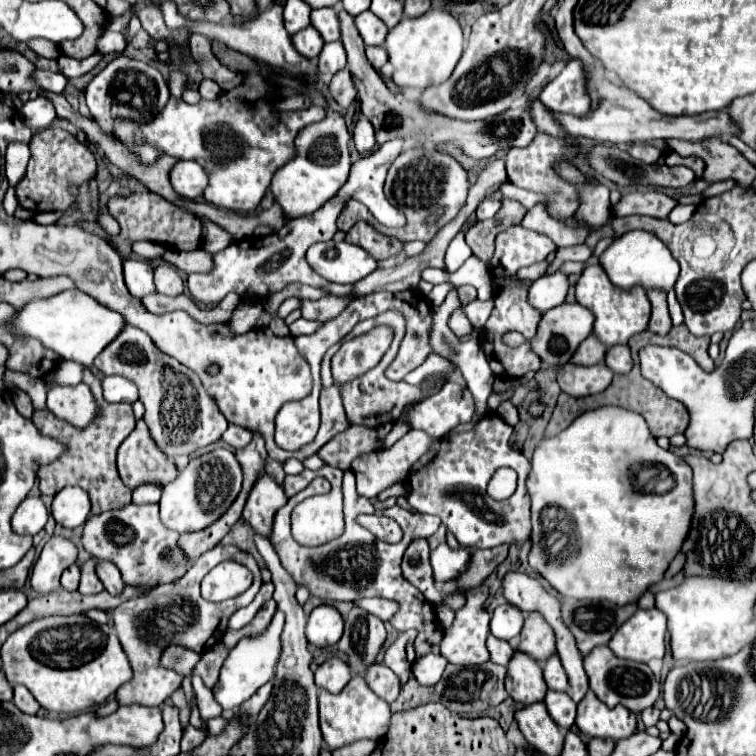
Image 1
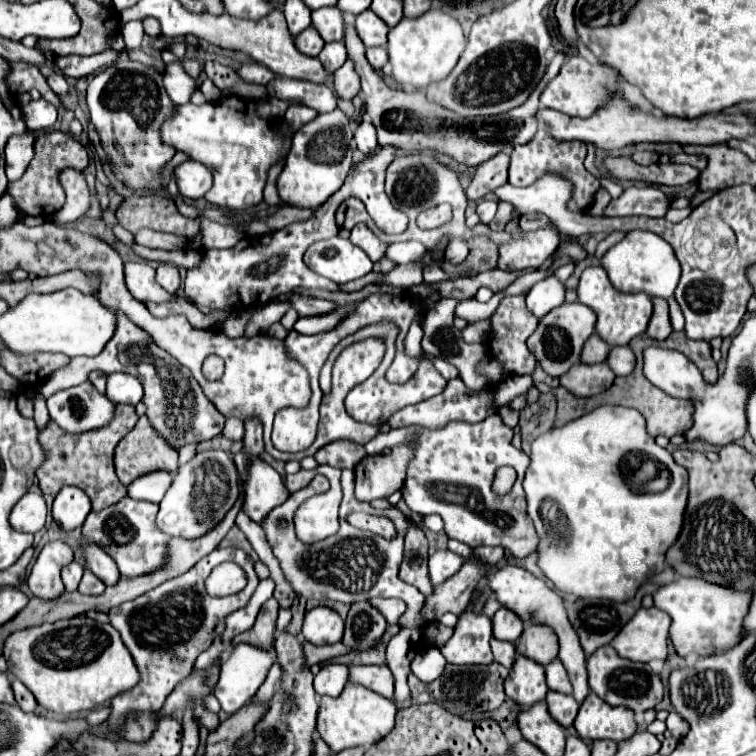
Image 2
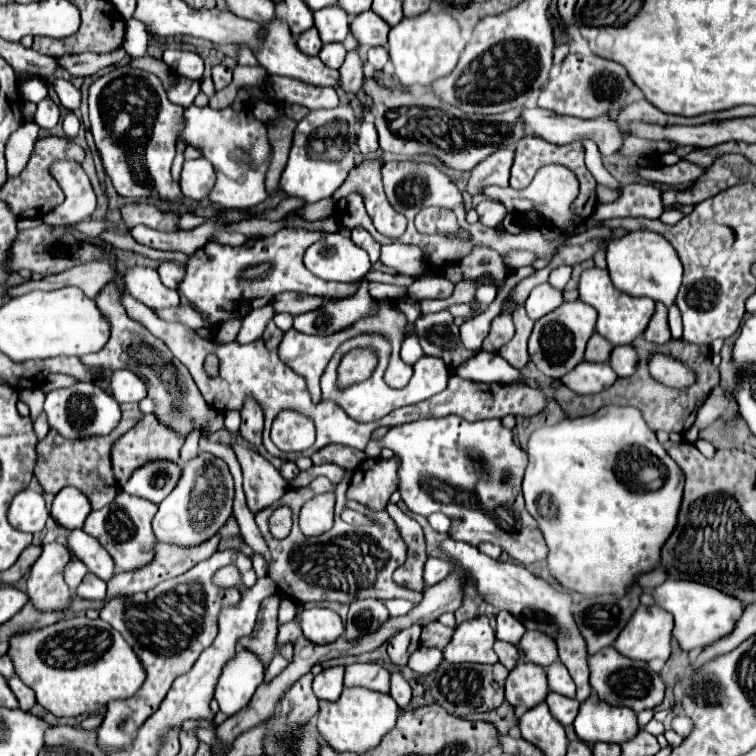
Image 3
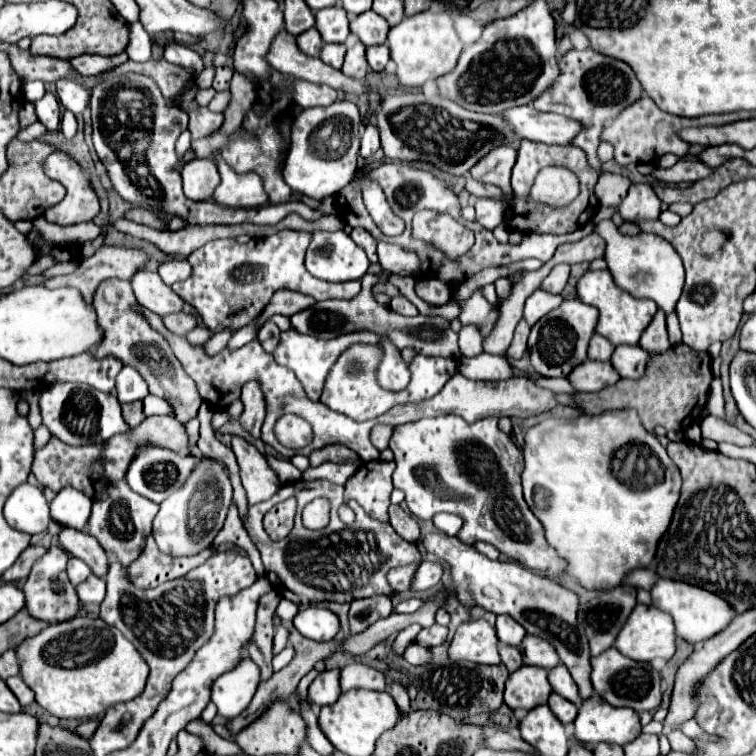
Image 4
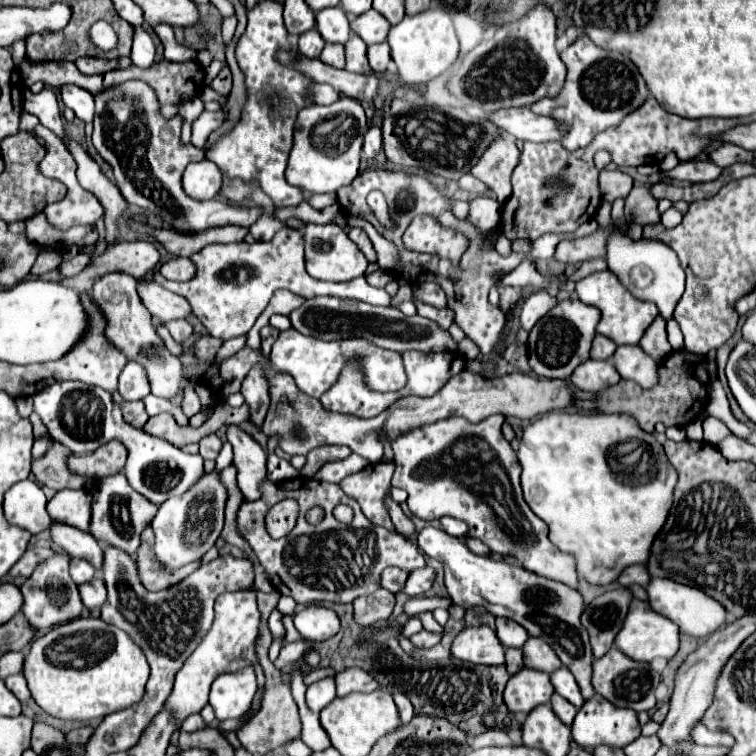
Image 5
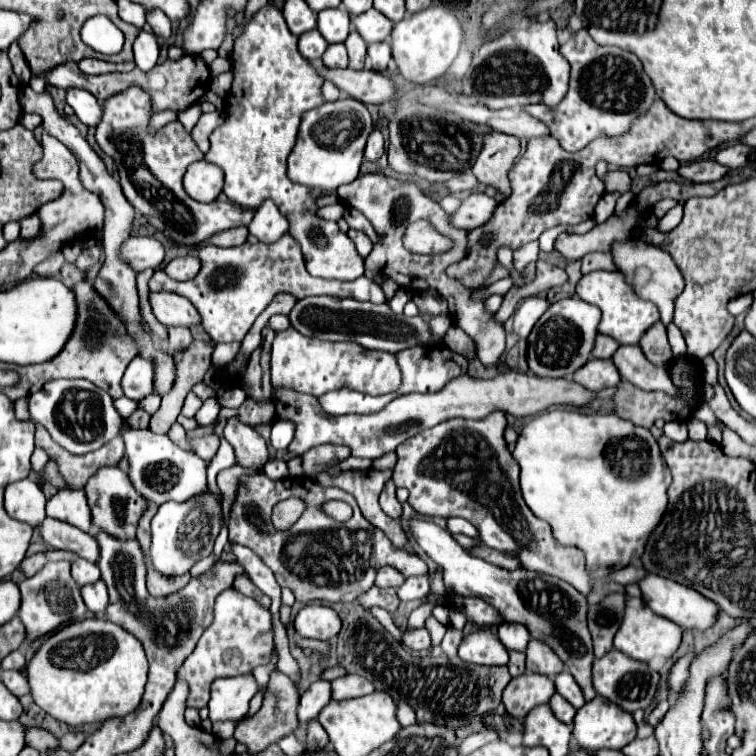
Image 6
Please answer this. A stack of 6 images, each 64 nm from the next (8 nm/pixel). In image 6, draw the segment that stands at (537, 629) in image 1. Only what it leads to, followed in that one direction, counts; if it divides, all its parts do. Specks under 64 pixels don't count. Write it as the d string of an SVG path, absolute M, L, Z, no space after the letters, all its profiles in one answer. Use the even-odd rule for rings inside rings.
M530 640L526 648L526 670L544 674L548 678L556 678L564 670L564 662L548 648L548 644L540 640Z

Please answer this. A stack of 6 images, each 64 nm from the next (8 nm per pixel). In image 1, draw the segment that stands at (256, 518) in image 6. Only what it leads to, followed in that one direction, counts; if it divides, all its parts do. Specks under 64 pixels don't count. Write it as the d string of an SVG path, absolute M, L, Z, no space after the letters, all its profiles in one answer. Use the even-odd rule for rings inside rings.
M350 470L344 472L344 482L342 482L342 492L344 492L344 534L328 544L316 546L316 548L306 548L300 546L292 534L290 534L290 512L296 504L300 504L304 498L314 496L314 494L324 494L330 492L330 482L324 478L316 478L312 480L302 492L298 492L296 496L292 496L274 516L272 522L272 536L270 542L280 558L280 562L284 564L284 568L288 570L288 574L296 580L298 586L306 586L310 590L310 596L318 596L324 600L348 600L348 602L356 602L364 596L380 596L380 598L388 598L388 600L398 600L400 602L400 610L398 614L392 618L392 626L398 632L404 632L408 628L416 628L418 630L418 638L414 642L416 646L416 656L424 656L428 652L440 652L438 644L442 640L442 626L438 624L436 614L430 614L430 604L428 600L424 600L424 596L420 596L418 588L414 588L408 580L404 580L402 570L400 570L400 562L404 556L404 550L408 548L408 544L416 538L416 536L432 536L438 528L440 528L440 518L438 516L426 516L426 514L418 514L418 512L410 512L404 510L400 506L392 506L386 508L386 516L394 518L404 536L398 544L386 544L382 540L378 540L372 532L364 530L362 526L358 526L354 522L354 518L358 514L380 514L380 510L376 510L370 500L362 498L356 494L356 484L354 484L354 474Z

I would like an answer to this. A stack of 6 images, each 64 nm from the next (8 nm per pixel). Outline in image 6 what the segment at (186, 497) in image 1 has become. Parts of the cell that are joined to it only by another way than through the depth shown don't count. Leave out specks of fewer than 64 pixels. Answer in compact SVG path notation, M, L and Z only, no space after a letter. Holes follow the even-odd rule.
M206 492L188 502L166 502L158 508L152 518L152 544L150 544L150 560L158 574L162 576L184 576L190 568L212 554L214 540L220 532L220 504L218 500Z

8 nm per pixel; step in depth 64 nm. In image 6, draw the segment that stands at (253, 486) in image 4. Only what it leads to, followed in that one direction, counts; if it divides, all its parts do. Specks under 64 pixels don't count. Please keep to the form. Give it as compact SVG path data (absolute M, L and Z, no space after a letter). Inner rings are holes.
M232 416L226 422L224 438L232 444L238 464L262 470L268 458L268 446L266 440L252 426L244 424L238 416Z

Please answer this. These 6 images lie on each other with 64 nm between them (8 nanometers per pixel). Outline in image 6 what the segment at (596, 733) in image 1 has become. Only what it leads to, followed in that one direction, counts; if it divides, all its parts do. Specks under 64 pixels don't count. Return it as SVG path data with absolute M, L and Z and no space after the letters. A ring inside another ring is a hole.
M596 696L594 700L586 702L574 716L574 738L580 744L582 750L598 752L604 748L610 750L622 750L626 744L630 744L636 738L636 722L630 712L624 712L620 706L604 700L602 696Z

